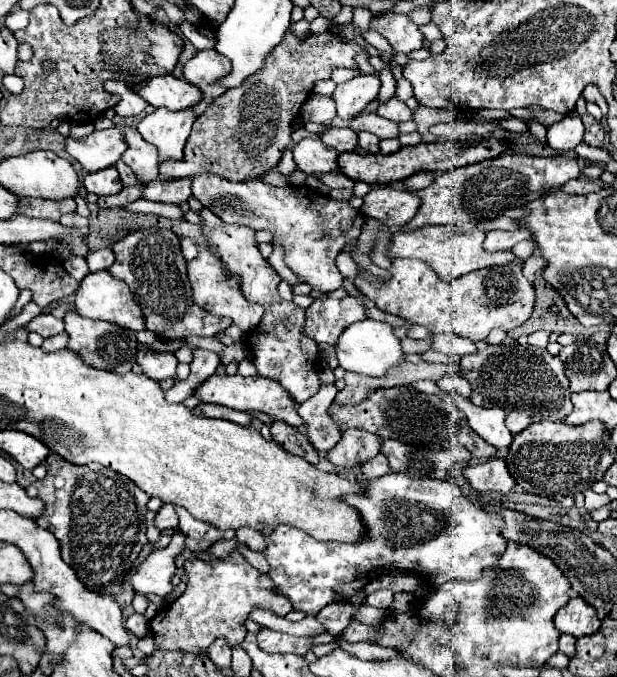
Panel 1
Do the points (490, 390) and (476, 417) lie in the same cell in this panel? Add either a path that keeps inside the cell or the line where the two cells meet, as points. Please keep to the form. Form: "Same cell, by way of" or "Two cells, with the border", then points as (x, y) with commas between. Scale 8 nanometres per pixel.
Two cells, with the border (470, 399), (473, 404), (480, 407), (502, 408), (505, 411), (505, 424), (511, 431), (511, 434), (514, 435)

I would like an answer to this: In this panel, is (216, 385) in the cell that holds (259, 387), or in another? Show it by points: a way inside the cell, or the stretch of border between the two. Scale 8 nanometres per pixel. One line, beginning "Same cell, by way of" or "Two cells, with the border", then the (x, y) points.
Same cell, by way of (238, 388)

